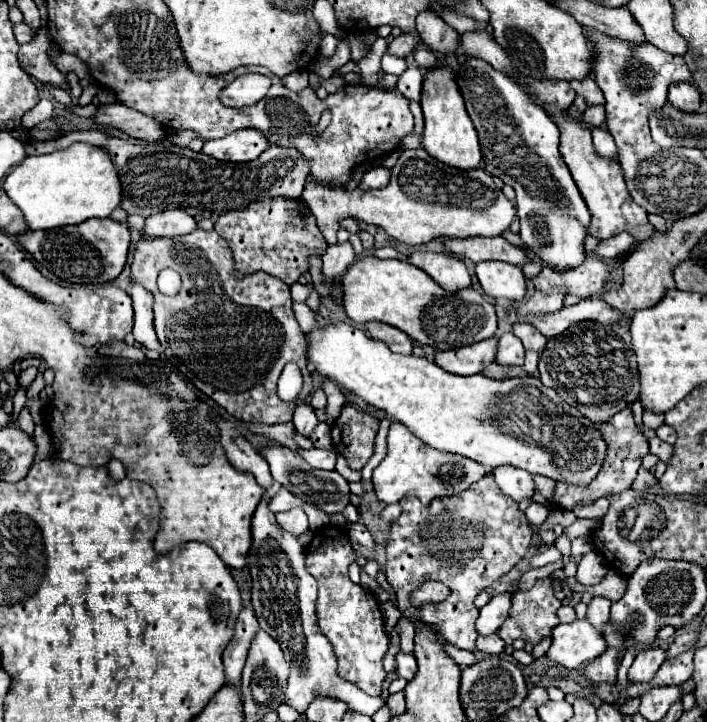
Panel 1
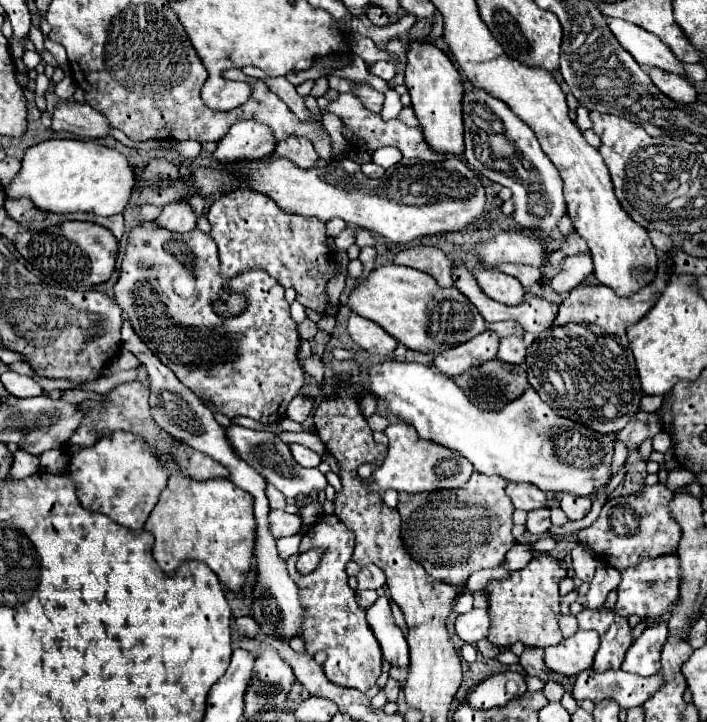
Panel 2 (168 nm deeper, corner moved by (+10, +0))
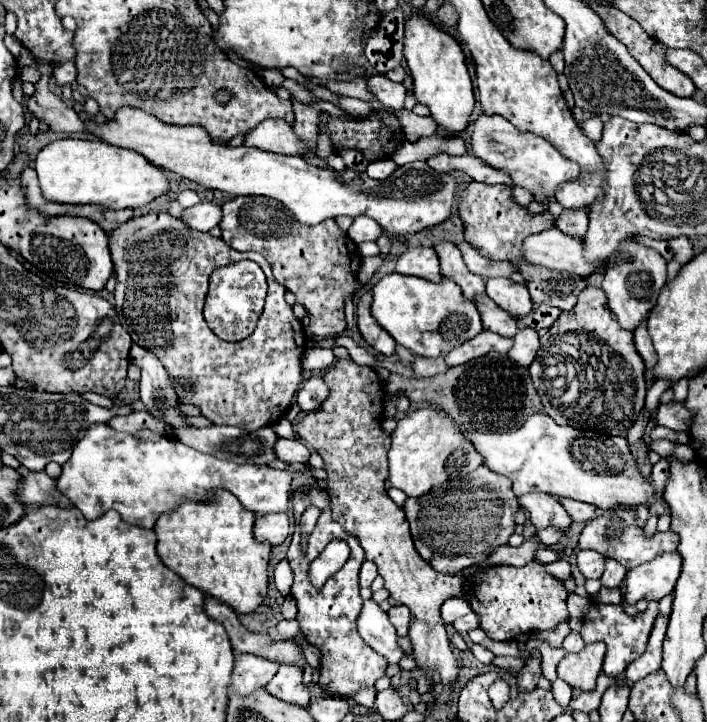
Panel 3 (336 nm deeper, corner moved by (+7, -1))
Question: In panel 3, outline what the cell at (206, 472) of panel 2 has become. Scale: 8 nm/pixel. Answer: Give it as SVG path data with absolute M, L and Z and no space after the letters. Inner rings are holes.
M93 424L87 430L85 438L79 440L77 446L73 448L73 456L61 468L63 472L57 480L57 488L83 512L87 520L95 520L103 516L107 510L117 510L125 522L141 528L153 528L161 514L173 512L183 500L201 500L201 502L209 500L215 490L231 492L243 504L243 508L247 508L253 514L285 512L289 486L293 480L293 472L287 470L273 470L269 466L219 460L215 456L201 454L181 444L177 438L167 434L159 434L151 430L139 430L133 434L117 432L109 424Z

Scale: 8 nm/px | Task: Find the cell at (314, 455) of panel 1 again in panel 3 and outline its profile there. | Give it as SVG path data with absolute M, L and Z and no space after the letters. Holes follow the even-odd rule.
M277 438L275 442L275 456L287 464L305 464L309 460L311 450L299 440L285 440Z

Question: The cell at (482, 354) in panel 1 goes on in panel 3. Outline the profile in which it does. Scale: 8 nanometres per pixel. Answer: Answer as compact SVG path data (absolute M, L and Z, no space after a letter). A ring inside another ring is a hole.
M481 332L477 334L473 340L467 340L465 344L453 348L447 356L445 356L445 362L447 366L459 366L459 364L465 364L473 358L479 358L479 356L485 356L487 352L495 350L495 352L509 352L513 348L513 338L503 338L499 334L493 334L493 332Z

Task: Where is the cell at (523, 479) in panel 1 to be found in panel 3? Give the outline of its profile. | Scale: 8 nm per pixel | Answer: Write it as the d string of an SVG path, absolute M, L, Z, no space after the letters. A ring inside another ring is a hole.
M531 492L519 498L521 506L527 510L529 520L535 528L547 528L553 526L561 534L567 534L571 528L571 516L565 512L565 508L549 494L541 492Z

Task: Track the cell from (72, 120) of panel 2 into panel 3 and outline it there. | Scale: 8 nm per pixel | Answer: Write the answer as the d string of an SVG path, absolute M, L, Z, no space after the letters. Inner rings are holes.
M41 76L41 80L35 84L33 96L27 100L27 110L37 120L43 120L53 132L85 132L83 120L79 120L77 112L69 108L59 96L49 92L47 88L49 76Z

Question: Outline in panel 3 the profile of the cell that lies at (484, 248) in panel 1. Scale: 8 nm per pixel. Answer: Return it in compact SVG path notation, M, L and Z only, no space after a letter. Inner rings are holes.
M557 228L529 236L523 242L523 250L525 250L525 260L531 264L545 266L557 272L571 272L577 276L591 276L607 268L607 264L623 260L623 254L613 252L605 260L605 264L597 264L597 266L587 264L583 256L583 240L579 240L577 236L567 236Z

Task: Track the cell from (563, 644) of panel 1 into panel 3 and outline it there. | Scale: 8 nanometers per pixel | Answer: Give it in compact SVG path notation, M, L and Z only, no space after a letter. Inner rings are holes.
M603 642L589 644L579 654L567 654L559 662L557 674L571 688L579 688L581 692L591 692L595 690L595 682L603 666L603 656L605 656Z

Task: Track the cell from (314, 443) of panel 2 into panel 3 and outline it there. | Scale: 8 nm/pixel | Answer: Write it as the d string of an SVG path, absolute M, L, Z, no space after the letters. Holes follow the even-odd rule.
M283 416L281 420L277 420L271 428L275 428L275 434L281 436L281 438L295 438L295 430L293 430L293 424Z

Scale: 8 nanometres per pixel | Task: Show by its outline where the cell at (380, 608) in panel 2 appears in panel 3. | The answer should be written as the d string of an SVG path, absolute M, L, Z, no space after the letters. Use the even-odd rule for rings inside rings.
M365 600L357 620L359 636L391 664L397 664L405 654L397 644L397 632L389 622L389 616L377 606L375 600Z

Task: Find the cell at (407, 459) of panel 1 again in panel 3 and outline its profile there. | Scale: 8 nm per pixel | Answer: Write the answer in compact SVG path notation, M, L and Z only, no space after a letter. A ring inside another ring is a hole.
M421 408L401 418L391 438L389 482L413 498L427 494L433 486L447 480L459 480L483 464L483 456L475 452L475 446L463 436L455 420L435 408Z

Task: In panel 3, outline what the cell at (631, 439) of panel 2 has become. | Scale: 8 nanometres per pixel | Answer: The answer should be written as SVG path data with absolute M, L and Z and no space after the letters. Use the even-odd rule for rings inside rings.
M683 402L659 404L655 420L657 420L657 424L667 426L675 432L687 432L687 424L691 424L691 412L687 412Z

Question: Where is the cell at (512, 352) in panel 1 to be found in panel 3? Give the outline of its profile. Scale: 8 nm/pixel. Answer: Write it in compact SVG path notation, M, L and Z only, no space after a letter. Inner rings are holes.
M525 328L525 330L519 330L513 340L515 340L515 346L509 350L509 358L525 368L531 366L539 350L539 334L533 328Z

